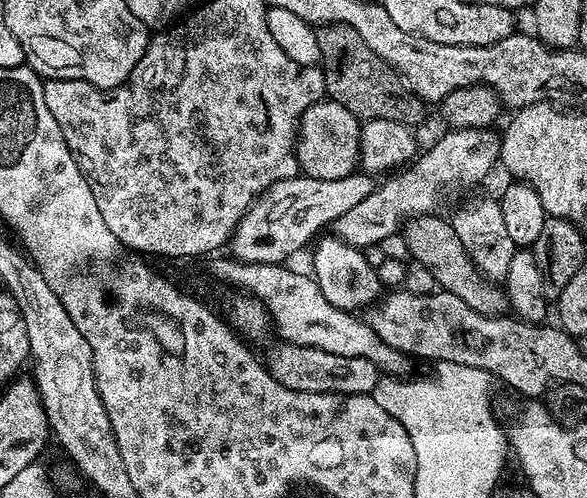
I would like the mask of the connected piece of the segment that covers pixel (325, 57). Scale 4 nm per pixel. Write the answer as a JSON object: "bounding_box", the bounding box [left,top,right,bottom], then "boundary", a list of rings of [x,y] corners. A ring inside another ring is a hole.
{"bounding_box":[317,24,428,127],"boundary":[[[332,24],[317,27],[317,32],[322,57],[320,69],[326,75],[326,93],[329,101],[344,104],[344,108],[348,108],[348,112],[355,114],[359,120],[368,118],[396,120],[408,127],[417,127],[417,122],[425,116],[426,110],[428,110],[427,103],[410,91],[403,75],[393,70],[379,54],[372,52],[372,48],[368,48],[368,44],[364,44],[364,36],[360,36],[360,32],[356,32],[356,28],[348,28],[348,24]]]}

